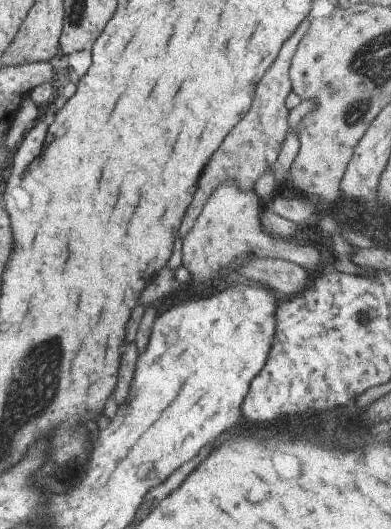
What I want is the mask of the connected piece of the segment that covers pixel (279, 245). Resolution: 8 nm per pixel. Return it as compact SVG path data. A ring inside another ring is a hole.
M232 180L229 181L229 183L225 183L225 185L221 185L221 187L217 187L217 189L213 191L213 195L207 199L203 211L199 213L195 225L191 227L189 235L185 235L183 247L181 247L181 253L183 253L181 265L187 269L187 273L189 273L189 277L191 277L191 281L193 281L195 285L207 285L207 283L211 283L211 281L219 275L219 271L221 271L223 267L230 267L240 254L253 254L261 258L269 259L281 258L299 264L307 271L319 269L319 251L315 247L310 244L302 247L299 244L296 245L293 241L289 243L287 240L274 238L261 229L259 214L264 206L259 205L261 202L263 201L259 200L253 194L252 189L241 192L236 187L236 183Z

